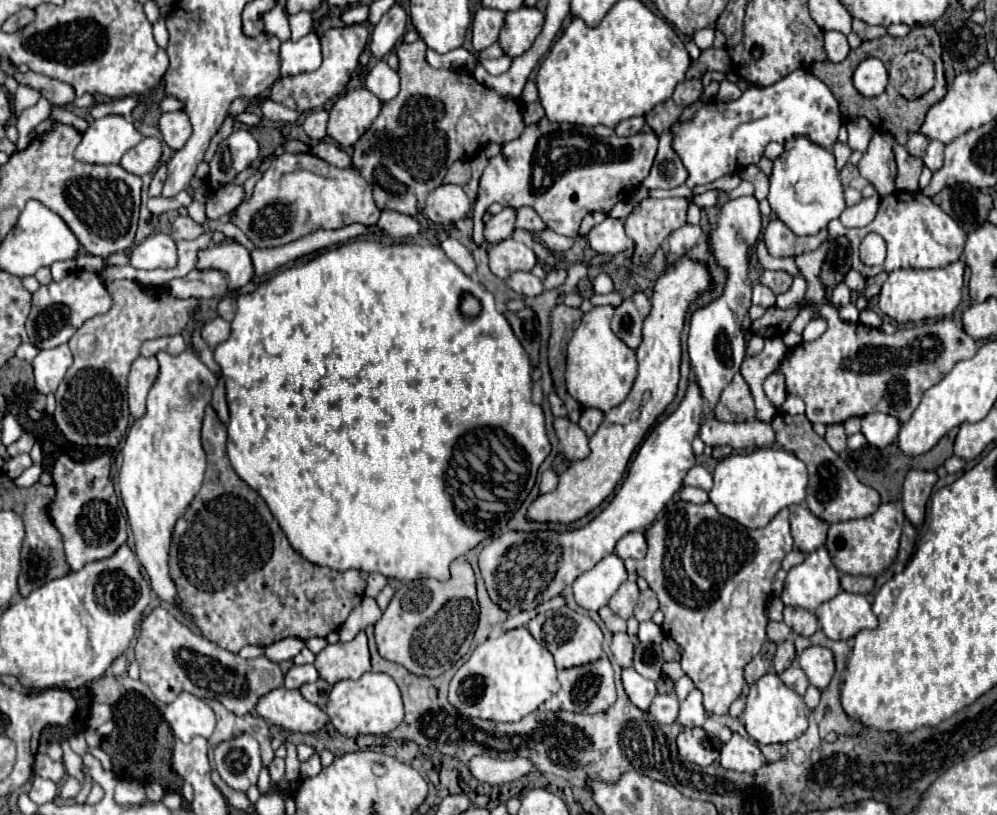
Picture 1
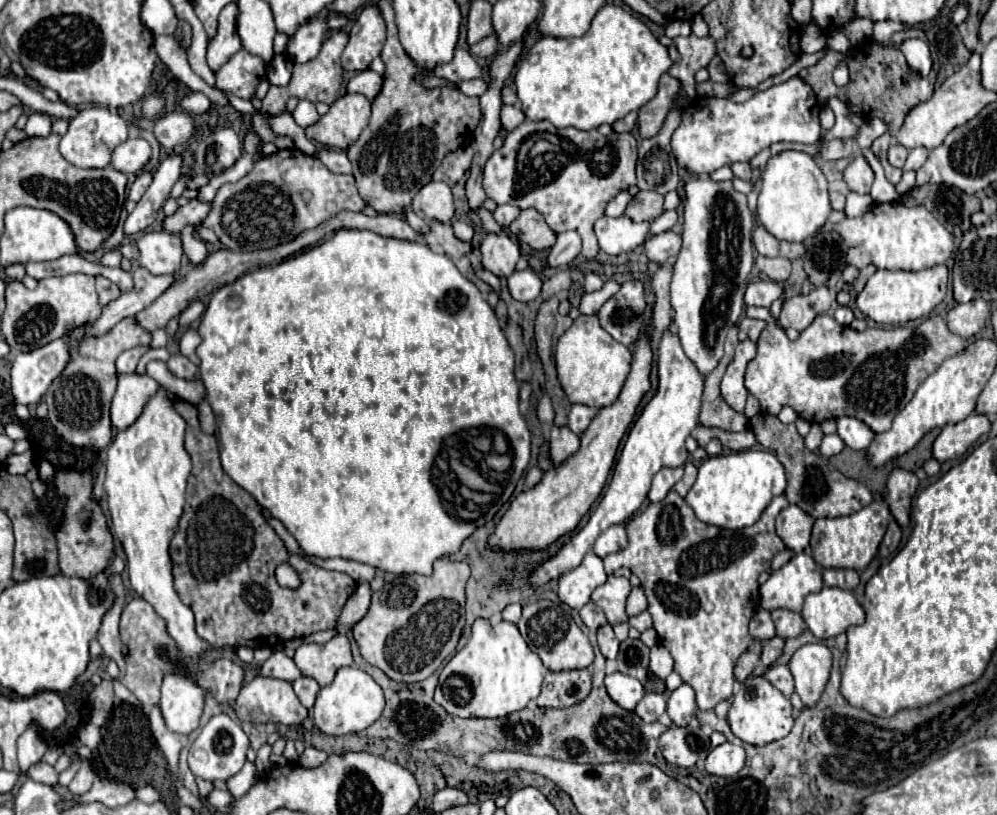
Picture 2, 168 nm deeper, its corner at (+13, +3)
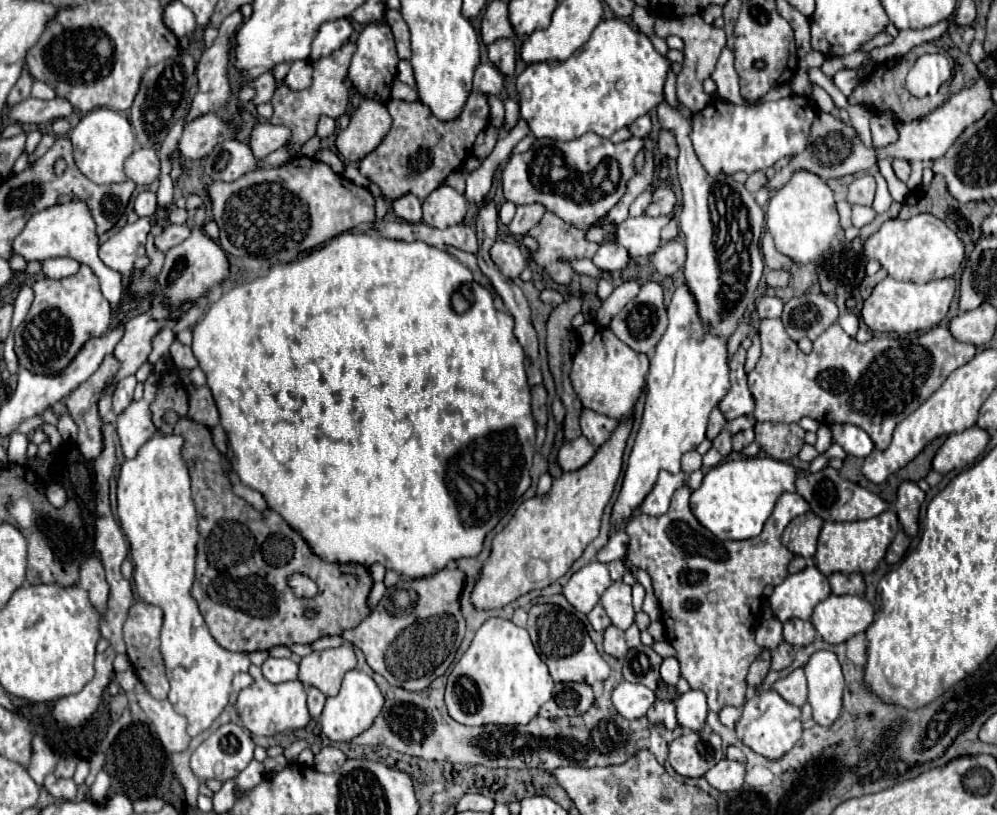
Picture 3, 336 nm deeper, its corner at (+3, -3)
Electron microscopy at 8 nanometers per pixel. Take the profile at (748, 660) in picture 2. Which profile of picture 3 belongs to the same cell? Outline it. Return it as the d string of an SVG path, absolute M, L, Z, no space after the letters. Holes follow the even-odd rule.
M755 659L751 669L749 669L749 675L747 675L747 685L749 687L759 687L763 683L767 671L769 671L769 663L763 661L763 659Z

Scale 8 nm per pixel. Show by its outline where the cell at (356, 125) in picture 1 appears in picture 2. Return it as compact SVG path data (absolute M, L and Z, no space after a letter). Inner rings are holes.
M343 95L339 97L327 115L319 119L313 127L307 129L307 137L315 139L317 143L333 149L347 151L353 145L361 131L367 127L371 117L371 101L363 95ZM327 121L327 129L325 129Z

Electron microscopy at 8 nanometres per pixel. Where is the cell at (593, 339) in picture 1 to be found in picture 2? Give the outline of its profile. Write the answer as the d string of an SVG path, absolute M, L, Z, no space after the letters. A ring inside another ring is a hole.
M581 315L577 321L573 321L573 325L561 335L555 347L557 377L569 401L589 405L595 409L607 407L619 397L621 387L629 375L631 359L631 351L619 341L615 341L599 325L597 315Z

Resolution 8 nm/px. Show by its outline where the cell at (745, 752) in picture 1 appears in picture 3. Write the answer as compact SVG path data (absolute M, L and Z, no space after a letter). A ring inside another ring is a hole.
M721 759L713 769L705 773L705 777L719 791L735 791L743 785L745 765L741 761Z

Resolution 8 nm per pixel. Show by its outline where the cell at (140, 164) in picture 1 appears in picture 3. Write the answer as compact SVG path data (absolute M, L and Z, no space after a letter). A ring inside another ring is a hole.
M137 147L125 161L125 175L137 185L151 185L159 177L159 157L151 147Z

